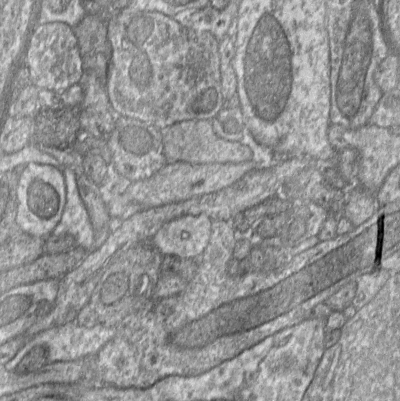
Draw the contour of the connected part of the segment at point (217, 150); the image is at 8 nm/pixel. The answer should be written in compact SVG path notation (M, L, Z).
M212 120L182 121L162 129L164 154L168 164L188 162L193 164L241 163L252 160L251 148L239 141L220 138L213 129Z

